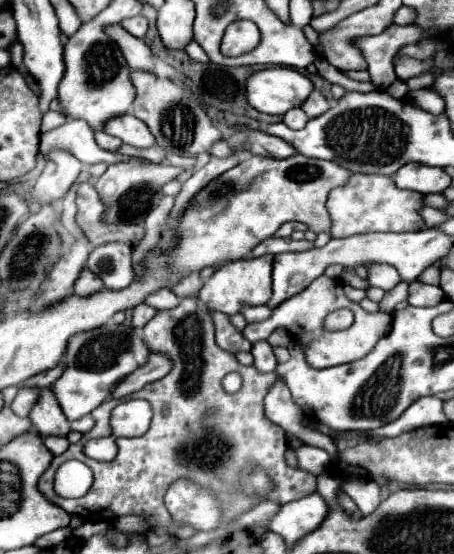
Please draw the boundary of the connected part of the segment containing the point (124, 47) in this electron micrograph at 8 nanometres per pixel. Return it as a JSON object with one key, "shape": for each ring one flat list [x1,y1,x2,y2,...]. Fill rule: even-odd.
{"shape":[[118,24,106,26,104,32,106,32,108,38,112,38,118,44,118,48,120,48,122,56,126,58,126,62,130,64,130,68,136,68,136,70,154,70,152,54,150,54,150,48,144,44,144,40,128,34]]}

